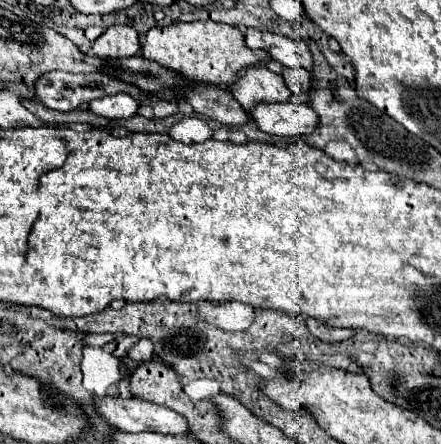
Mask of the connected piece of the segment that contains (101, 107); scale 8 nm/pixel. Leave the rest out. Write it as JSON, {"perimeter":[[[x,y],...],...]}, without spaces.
{"perimeter":[[[117,93],[117,95],[95,99],[95,101],[91,101],[89,107],[95,115],[119,121],[119,119],[133,117],[139,109],[139,101],[129,93]]]}

